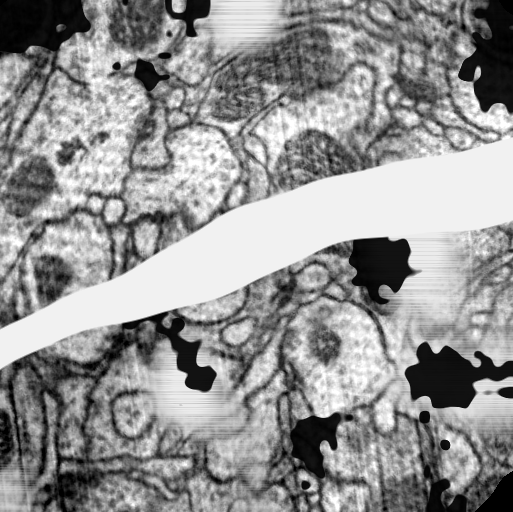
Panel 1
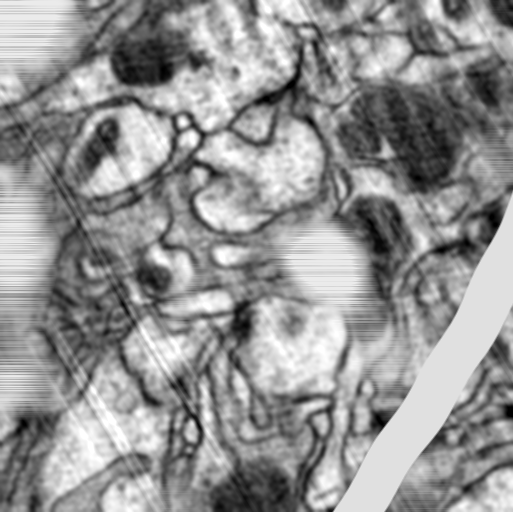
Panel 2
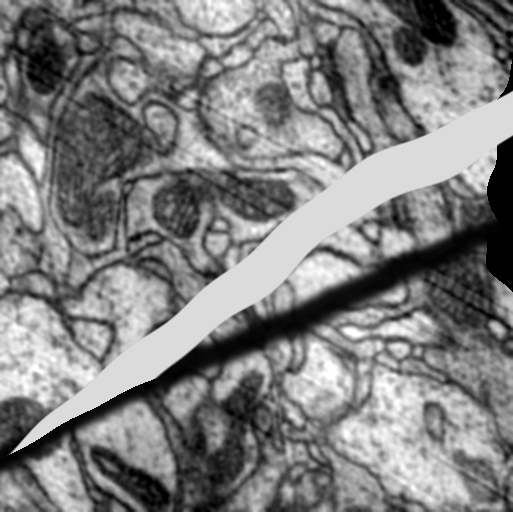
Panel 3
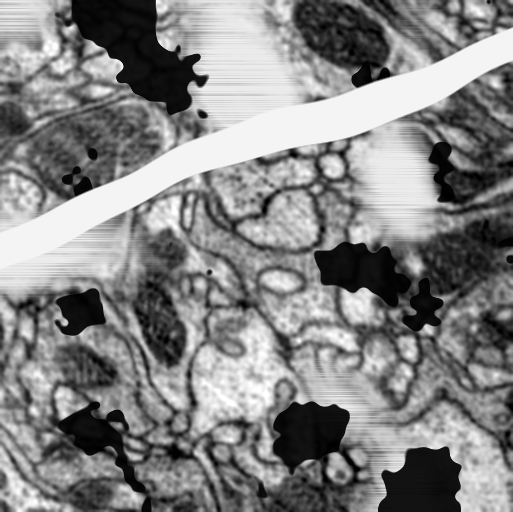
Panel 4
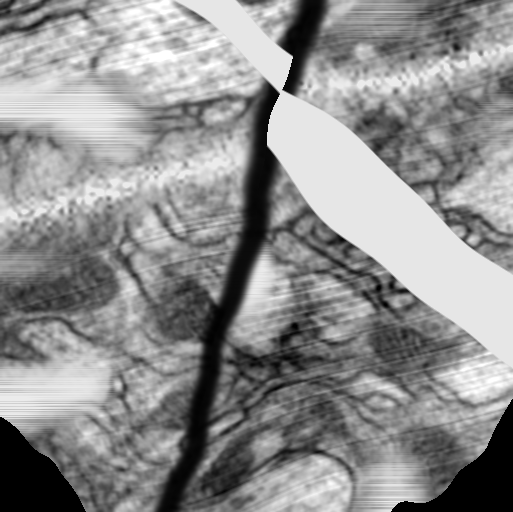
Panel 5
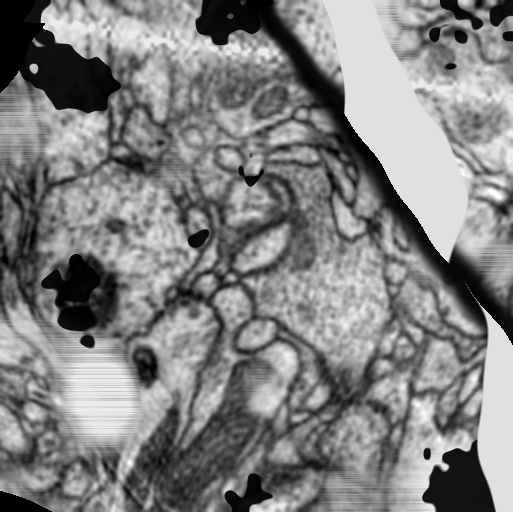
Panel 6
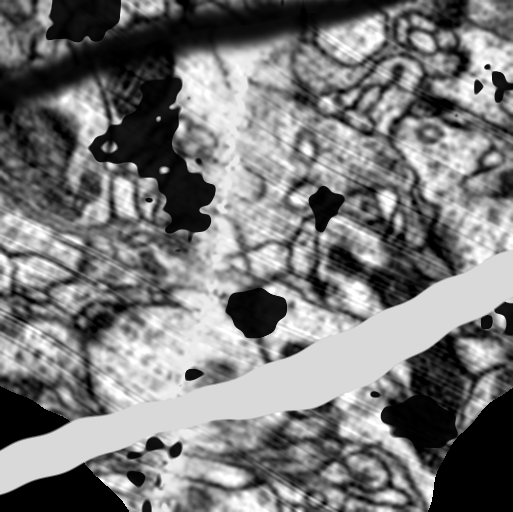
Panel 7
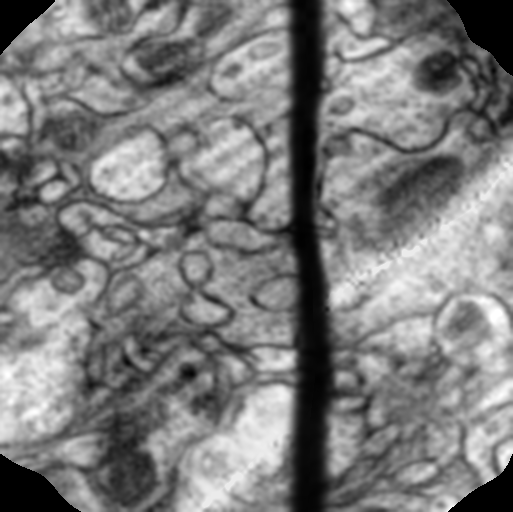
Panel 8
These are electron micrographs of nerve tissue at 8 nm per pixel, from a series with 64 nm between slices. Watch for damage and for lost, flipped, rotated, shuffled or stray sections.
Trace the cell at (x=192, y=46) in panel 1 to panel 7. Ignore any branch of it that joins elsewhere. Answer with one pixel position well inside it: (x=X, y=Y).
(x=72, y=297)

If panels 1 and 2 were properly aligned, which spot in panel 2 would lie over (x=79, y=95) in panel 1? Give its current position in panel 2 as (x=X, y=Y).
(x=244, y=21)

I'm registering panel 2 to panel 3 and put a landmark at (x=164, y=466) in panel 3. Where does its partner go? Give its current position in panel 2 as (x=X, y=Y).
(x=101, y=185)

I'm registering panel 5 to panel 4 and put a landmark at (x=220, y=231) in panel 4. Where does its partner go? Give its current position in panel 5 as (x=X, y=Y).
(x=215, y=219)

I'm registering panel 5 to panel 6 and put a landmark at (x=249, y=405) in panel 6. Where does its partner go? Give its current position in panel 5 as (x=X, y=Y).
(x=364, y=40)

